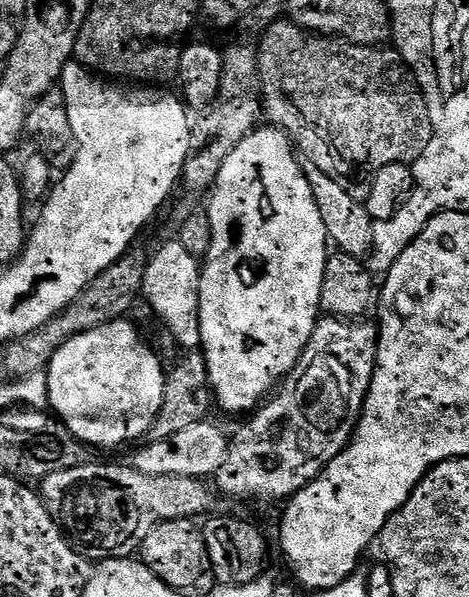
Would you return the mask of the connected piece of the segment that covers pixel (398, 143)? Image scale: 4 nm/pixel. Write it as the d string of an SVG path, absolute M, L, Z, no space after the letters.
M289 18L275 20L257 45L258 77L265 97L265 111L274 119L271 121L289 135L306 160L316 162L326 176L346 185L352 198L365 201L368 188L365 183L361 184L362 179L365 181L389 164L413 165L424 154L434 136L428 106L397 47L354 44L341 36L307 32Z

